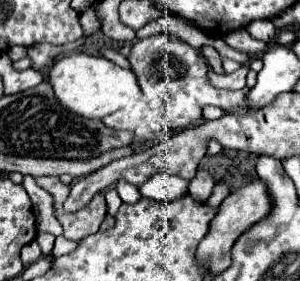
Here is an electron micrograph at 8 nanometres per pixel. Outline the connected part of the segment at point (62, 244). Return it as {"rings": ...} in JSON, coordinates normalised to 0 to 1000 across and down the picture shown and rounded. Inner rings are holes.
{"rings":[[[190,843],[190,851],[183,851],[183,879],[177,879],[177,907],[197,915],[197,907],[217,907],[217,900],[237,900],[237,886],[243,886],[250,872],[257,872],[250,858],[223,858],[217,843]]]}

